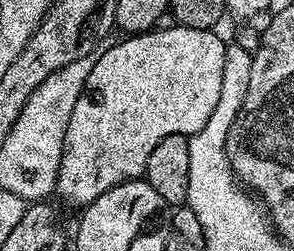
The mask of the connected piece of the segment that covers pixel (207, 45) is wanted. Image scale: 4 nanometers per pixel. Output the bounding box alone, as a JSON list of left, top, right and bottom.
[56,26,227,206]

